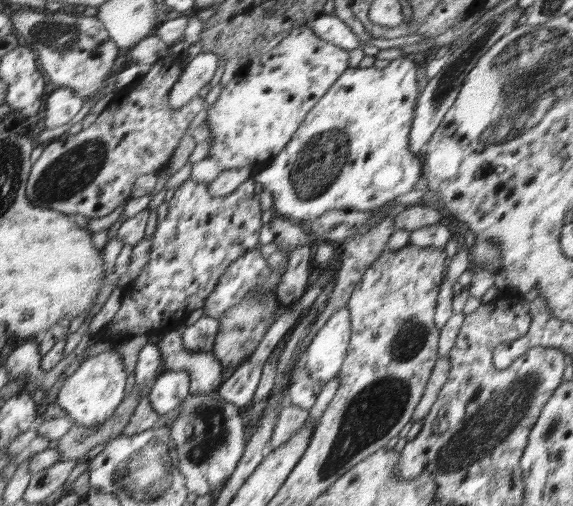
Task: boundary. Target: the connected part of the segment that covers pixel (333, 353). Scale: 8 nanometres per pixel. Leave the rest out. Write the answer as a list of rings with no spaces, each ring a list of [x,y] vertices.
[[[344,306],[316,332],[312,343],[306,349],[305,368],[311,373],[313,380],[324,385],[339,374],[348,355],[350,339],[350,315]]]

